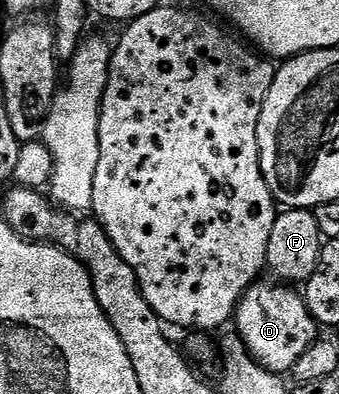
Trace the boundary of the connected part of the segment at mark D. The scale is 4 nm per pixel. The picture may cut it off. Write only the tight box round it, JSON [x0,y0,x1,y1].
[235,281,319,373]

